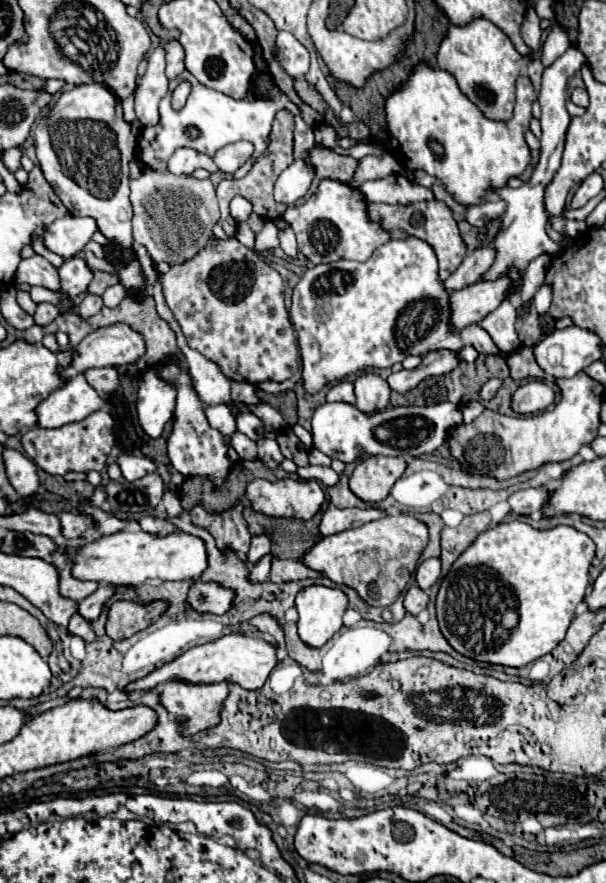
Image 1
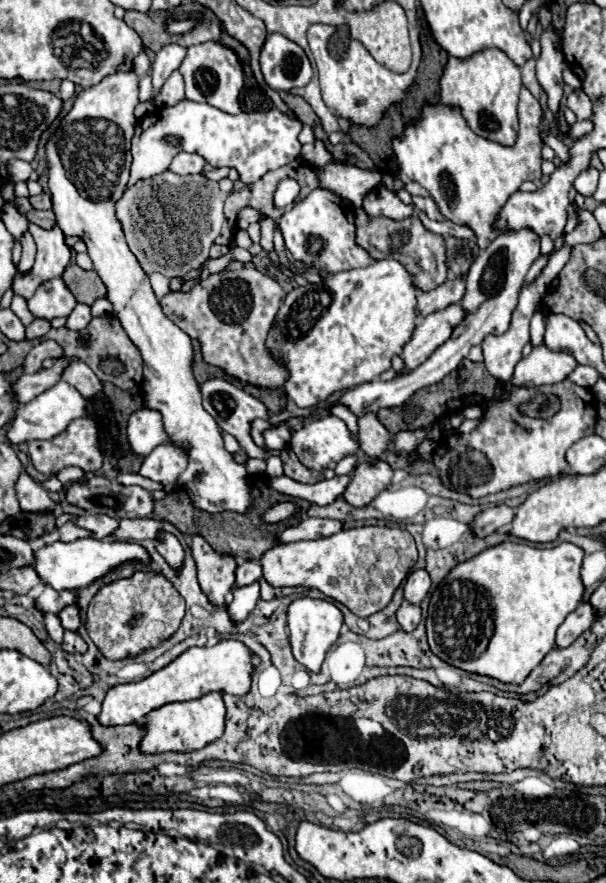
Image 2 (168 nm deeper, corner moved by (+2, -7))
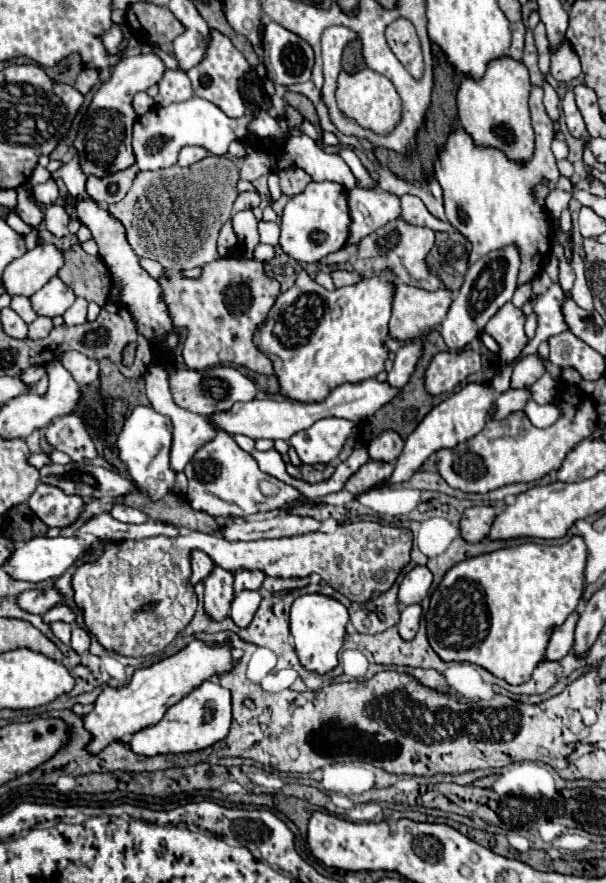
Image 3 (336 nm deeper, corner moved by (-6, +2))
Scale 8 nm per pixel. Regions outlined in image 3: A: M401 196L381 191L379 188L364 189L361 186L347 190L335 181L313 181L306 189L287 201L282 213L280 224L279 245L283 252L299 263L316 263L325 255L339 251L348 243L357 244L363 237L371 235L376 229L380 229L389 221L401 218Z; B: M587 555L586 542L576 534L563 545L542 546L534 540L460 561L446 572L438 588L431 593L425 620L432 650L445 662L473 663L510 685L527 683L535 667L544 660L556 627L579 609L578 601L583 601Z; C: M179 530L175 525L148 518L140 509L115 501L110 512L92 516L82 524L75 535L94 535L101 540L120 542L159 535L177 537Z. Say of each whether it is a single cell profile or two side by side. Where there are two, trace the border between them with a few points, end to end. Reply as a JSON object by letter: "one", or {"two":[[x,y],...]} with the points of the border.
{"A":{"two":[[347,190],[347,206],[351,220],[346,239],[348,242]]},"B":"one","C":{"two":[[110,512],[114,518],[128,523],[141,523],[148,518]]}}

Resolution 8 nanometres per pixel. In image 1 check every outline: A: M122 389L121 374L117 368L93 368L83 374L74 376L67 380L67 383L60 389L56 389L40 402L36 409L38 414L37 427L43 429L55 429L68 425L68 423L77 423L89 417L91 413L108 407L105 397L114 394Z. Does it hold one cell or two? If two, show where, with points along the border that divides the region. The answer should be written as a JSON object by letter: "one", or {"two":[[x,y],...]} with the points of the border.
{"A":{"two":[[82,374],[92,385],[104,397]]}}

